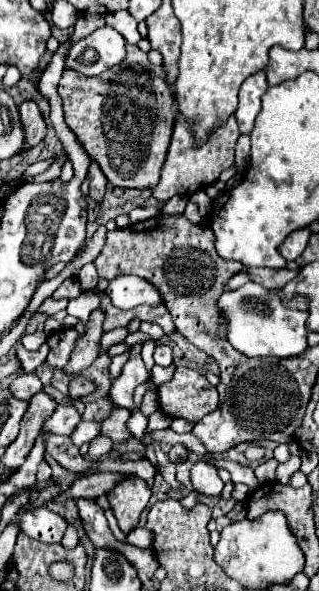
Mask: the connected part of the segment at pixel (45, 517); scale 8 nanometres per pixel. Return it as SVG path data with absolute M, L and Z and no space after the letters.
M40 507L22 515L22 531L42 543L60 543L66 531L66 521L48 507Z

